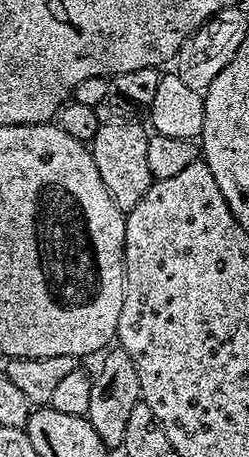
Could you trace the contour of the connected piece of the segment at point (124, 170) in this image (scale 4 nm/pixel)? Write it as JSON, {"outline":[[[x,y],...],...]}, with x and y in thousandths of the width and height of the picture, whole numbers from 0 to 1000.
{"outline":[[[462,260],[398,278],[357,319],[386,357],[386,374],[402,374],[402,394],[414,396],[418,409],[434,409],[434,427],[450,427],[450,444],[466,444],[466,453],[498,462],[546,453],[546,444],[562,444],[562,435],[594,427],[594,409],[622,398],[610,374],[594,374],[602,291],[590,276],[570,274],[550,274],[538,265]]]}

